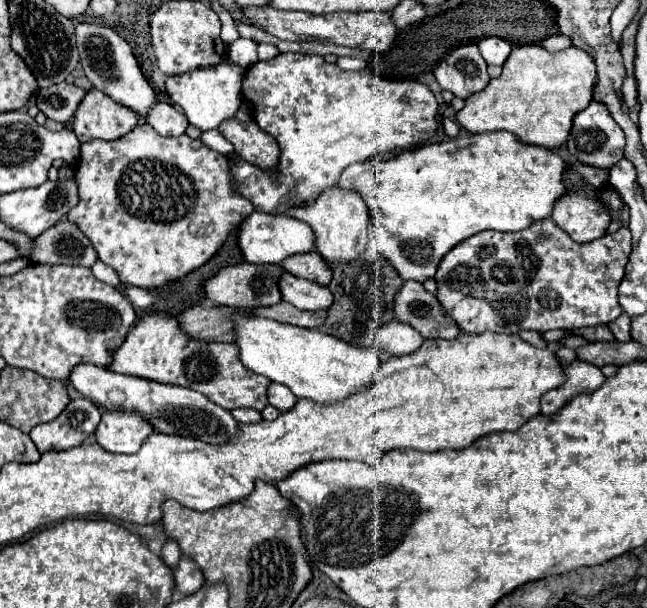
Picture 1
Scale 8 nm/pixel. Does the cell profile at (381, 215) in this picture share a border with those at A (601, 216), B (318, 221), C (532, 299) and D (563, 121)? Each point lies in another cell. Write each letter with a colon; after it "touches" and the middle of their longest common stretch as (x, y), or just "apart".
A: touches (563, 193)
B: touches (368, 215)
C: touches (483, 231)
D: touches (515, 138)

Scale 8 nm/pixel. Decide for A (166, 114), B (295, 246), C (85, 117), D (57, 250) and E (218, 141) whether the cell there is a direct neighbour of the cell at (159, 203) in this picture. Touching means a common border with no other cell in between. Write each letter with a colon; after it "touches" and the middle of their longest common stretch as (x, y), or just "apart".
A: touches (160, 134)
B: touches (244, 218)
C: touches (110, 140)
D: touches (85, 235)
E: touches (211, 150)

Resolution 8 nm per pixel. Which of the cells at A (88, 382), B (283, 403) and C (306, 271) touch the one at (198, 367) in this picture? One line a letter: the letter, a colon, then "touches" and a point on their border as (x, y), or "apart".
A: touches (170, 384)
B: touches (266, 393)
C: apart

